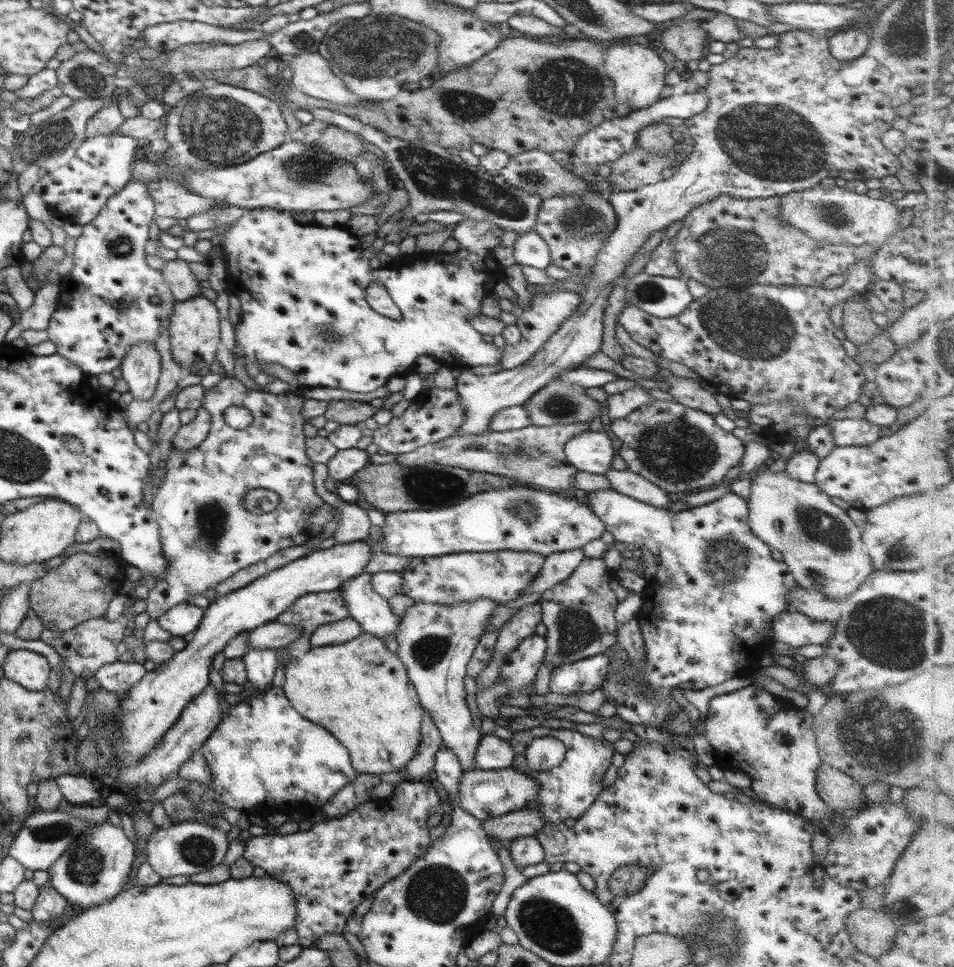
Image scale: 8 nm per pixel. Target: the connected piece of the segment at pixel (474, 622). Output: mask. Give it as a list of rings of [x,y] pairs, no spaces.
[[[491,599],[439,605],[417,601],[409,605],[394,634],[399,651],[396,656],[404,664],[406,676],[417,694],[419,705],[432,717],[442,744],[453,752],[462,772],[473,770],[473,756],[483,734],[472,726],[463,686],[465,666],[480,641],[483,628],[498,604]]]

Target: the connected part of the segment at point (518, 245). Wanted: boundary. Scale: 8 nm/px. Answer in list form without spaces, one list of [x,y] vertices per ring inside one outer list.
[[[534,232],[519,235],[513,244],[513,258],[516,264],[545,270],[550,263],[550,253],[545,242]]]

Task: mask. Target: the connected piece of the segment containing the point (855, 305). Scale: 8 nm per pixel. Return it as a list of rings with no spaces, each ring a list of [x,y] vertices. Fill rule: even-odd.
[[[845,301],[841,305],[843,310],[842,330],[849,342],[859,347],[879,334],[880,328],[871,321],[871,310],[864,301]]]

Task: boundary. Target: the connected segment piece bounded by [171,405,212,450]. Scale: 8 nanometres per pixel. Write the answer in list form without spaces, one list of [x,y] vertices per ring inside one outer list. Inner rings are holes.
[[[208,405],[202,407],[202,409],[197,409],[195,418],[189,424],[179,426],[177,432],[173,435],[172,448],[177,450],[196,448],[205,439],[211,422],[211,413]]]

